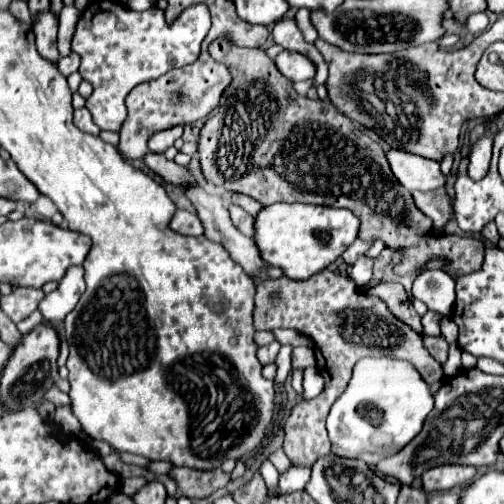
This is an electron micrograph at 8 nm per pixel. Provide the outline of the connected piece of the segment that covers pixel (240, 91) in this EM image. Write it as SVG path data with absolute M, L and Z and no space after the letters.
M216 41L216 45L210 45L210 55L228 67L232 83L224 89L218 111L200 129L198 153L206 181L220 185L226 191L250 195L264 207L276 201L346 207L360 217L362 239L380 239L386 247L402 251L404 259L394 265L396 275L418 275L424 271L428 259L448 259L448 275L452 277L480 269L480 263L484 263L484 243L474 237L448 235L448 239L444 239L444 235L436 235L432 219L414 205L410 191L396 183L382 147L346 115L340 115L332 103L298 95L292 81L276 69L274 61L268 59L262 49L254 55L250 49Z

